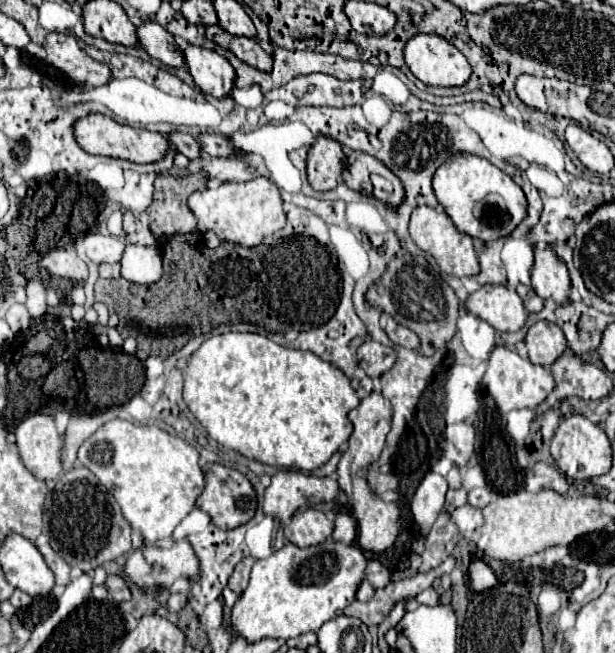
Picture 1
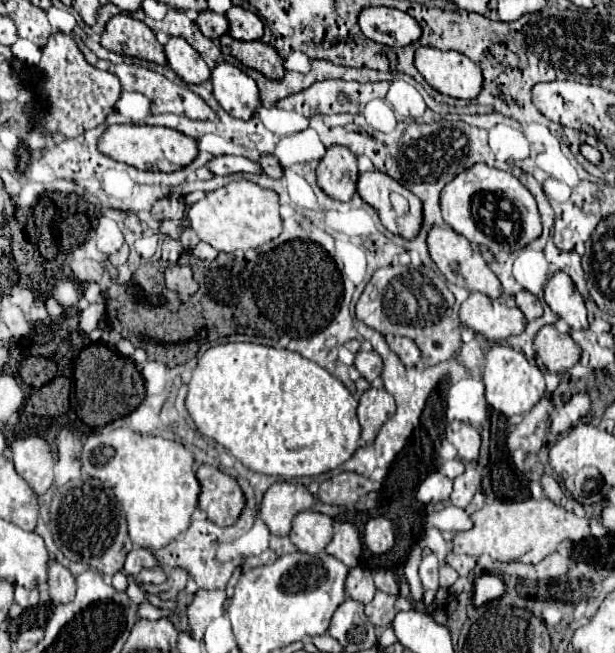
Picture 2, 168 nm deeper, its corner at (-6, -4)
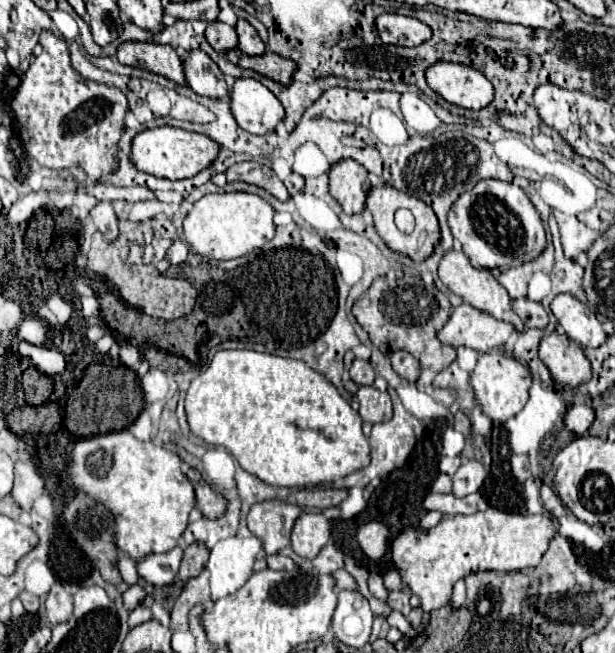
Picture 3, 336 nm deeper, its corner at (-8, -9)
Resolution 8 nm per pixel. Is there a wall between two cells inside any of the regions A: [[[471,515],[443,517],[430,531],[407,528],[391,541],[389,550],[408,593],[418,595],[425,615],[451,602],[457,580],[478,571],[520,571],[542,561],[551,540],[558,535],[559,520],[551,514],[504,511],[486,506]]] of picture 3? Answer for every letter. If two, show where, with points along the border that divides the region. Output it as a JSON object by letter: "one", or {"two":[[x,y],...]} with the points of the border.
{"A":"one"}

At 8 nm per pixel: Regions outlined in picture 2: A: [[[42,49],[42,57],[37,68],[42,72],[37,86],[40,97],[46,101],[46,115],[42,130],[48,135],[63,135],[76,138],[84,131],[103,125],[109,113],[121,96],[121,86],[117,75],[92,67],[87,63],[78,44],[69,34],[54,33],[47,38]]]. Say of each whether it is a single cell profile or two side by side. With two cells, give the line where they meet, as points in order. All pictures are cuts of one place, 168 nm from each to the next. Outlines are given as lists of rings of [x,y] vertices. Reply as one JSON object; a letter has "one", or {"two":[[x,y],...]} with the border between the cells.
{"A":"one"}

